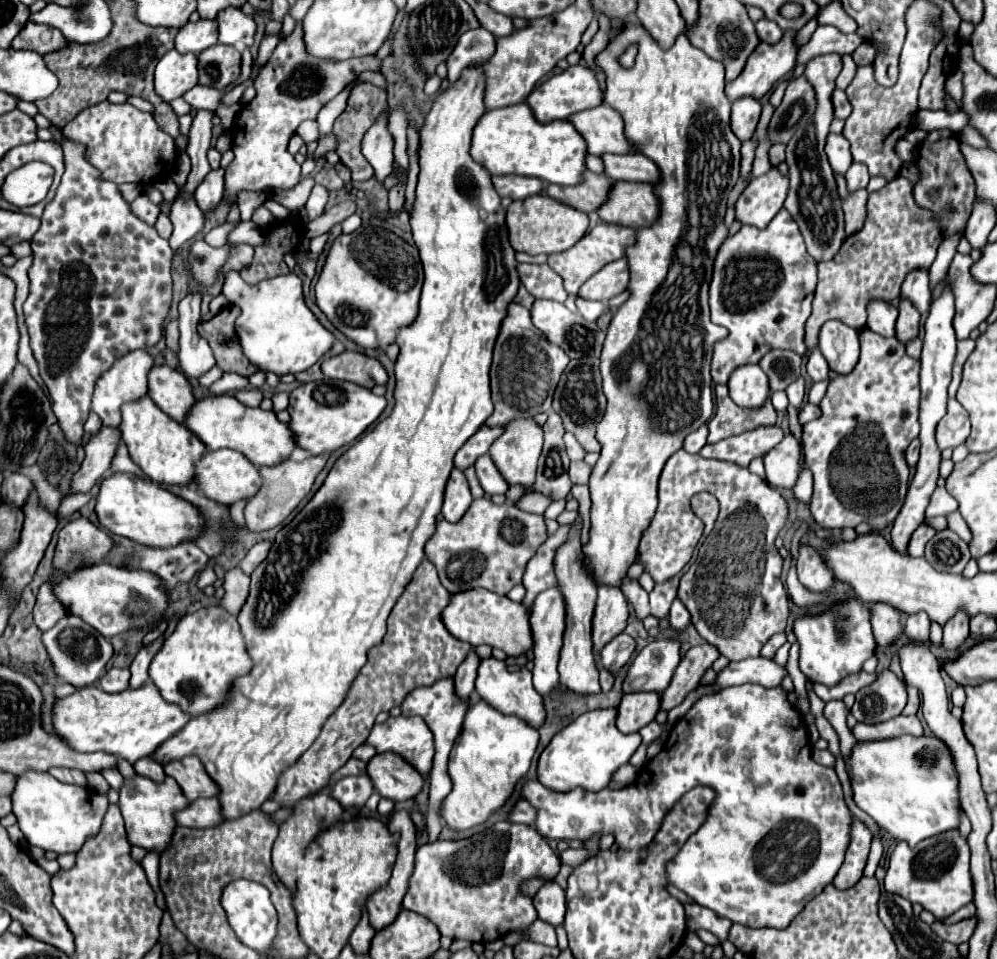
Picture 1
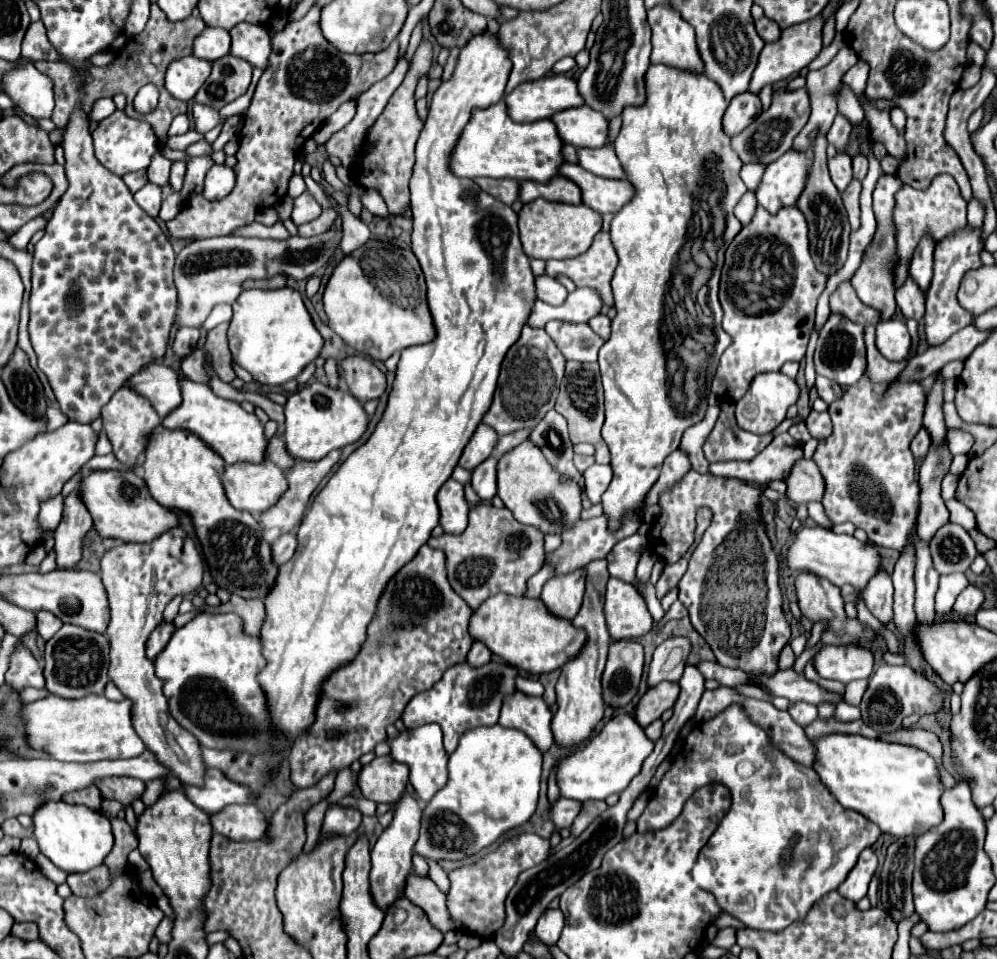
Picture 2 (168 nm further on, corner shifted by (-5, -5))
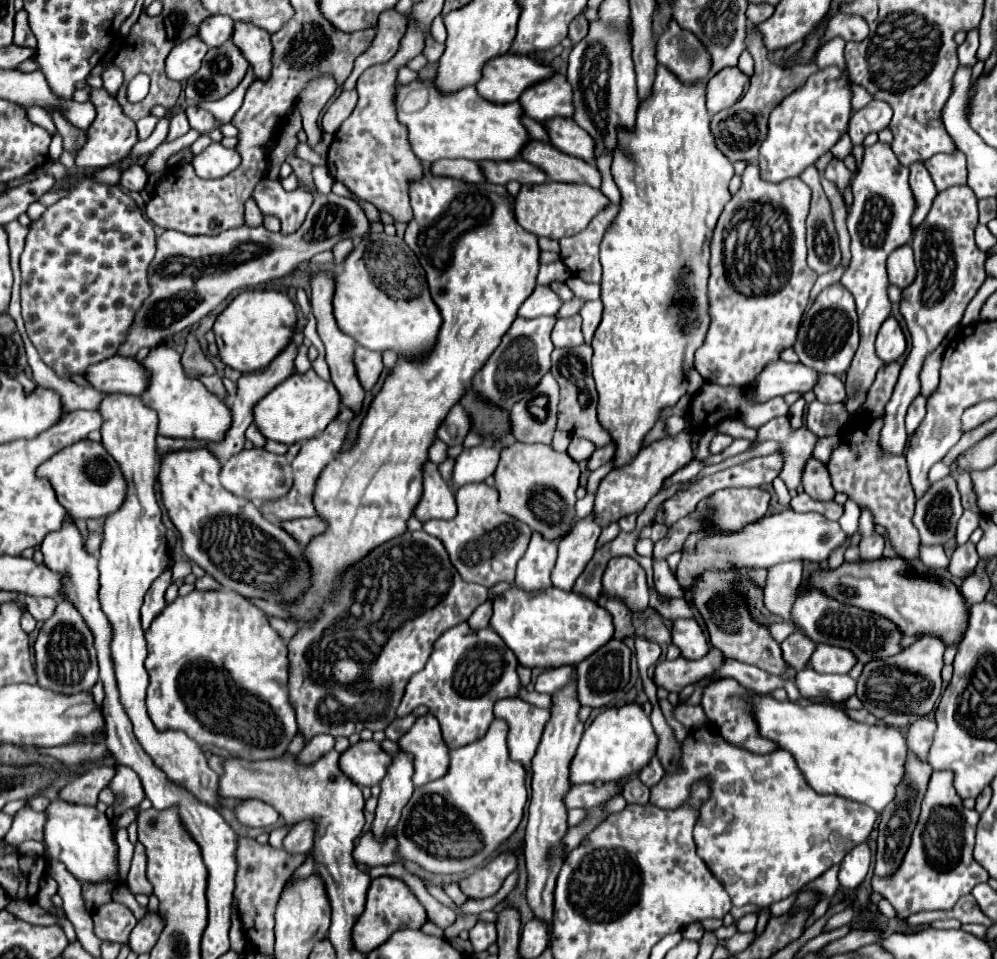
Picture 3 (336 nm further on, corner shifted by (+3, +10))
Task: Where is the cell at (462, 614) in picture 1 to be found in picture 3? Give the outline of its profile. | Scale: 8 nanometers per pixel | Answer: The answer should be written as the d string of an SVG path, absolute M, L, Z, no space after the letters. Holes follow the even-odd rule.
M512 586L490 600L494 606L490 628L508 644L518 662L528 668L576 666L604 646L614 634L614 622L608 610L554 586L544 588L544 592L520 592L520 588Z

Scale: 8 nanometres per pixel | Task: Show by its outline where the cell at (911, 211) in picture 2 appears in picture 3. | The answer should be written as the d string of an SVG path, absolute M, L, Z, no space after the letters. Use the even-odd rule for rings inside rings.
M958 150L954 154L936 154L926 160L924 166L928 168L938 192L966 184L966 158Z

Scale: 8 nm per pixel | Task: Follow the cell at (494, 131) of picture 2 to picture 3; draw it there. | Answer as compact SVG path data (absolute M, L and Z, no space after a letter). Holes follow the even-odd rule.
M414 80L408 86L398 86L396 106L398 120L408 126L412 152L422 160L422 164L432 164L442 158L468 158L478 162L514 160L530 142L530 134L522 124L522 104L492 104L484 100L474 86L456 94L440 94L434 88L434 82Z

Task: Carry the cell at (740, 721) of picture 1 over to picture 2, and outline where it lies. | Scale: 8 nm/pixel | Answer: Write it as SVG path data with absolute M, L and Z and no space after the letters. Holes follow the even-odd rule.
M730 707L728 711L716 715L716 719L694 725L680 755L674 759L648 807L636 821L638 831L656 831L670 825L680 815L692 793L708 783L726 785L732 793L732 807L714 831L708 847L700 851L696 867L692 869L692 879L700 885L700 889L710 891L726 913L734 915L752 929L782 931L796 919L802 919L820 897L838 889L856 865L860 853L866 847L872 847L882 835L880 827L876 827L870 819L864 819L864 815L844 811L844 807L840 807L840 803L824 791L824 785L812 767L800 765L788 759L782 751L776 751L768 743L768 735L764 735L760 727L752 727L752 723L748 723L748 715L744 715L740 707ZM814 869L820 873L820 881L810 875Z

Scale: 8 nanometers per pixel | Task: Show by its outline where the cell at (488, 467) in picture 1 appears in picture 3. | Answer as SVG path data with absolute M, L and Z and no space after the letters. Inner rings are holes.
M474 446L474 448L462 450L462 454L456 458L456 464L454 464L452 484L460 488L464 484L484 482L496 470L498 458L500 458L498 450L488 446Z

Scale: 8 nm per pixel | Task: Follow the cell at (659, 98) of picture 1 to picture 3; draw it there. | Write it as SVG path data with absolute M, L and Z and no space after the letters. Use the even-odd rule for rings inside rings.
M662 64L656 66L656 78L652 86L652 94L640 104L638 108L638 118L636 118L636 128L632 132L620 128L620 152L616 152L612 160L612 176L614 182L622 194L620 202L620 212L616 220L608 226L608 232L602 238L600 244L600 264L602 264L602 302L604 302L604 316L600 322L600 328L596 330L596 336L592 340L594 348L594 358L592 358L592 370L594 370L594 382L598 390L598 420L602 428L612 436L612 442L616 444L616 456L614 456L614 468L620 468L628 464L644 446L646 434L654 428L654 424L660 420L660 412L668 406L674 406L684 394L688 394L688 368L694 370L694 354L704 344L704 336L708 332L708 256L710 256L710 240L712 232L716 228L716 220L720 218L720 212L724 210L724 204L732 198L728 192L728 182L734 176L732 162L716 148L712 130L710 130L710 120L712 116L706 110L706 82L698 80L694 84L684 84L678 80L668 68Z

